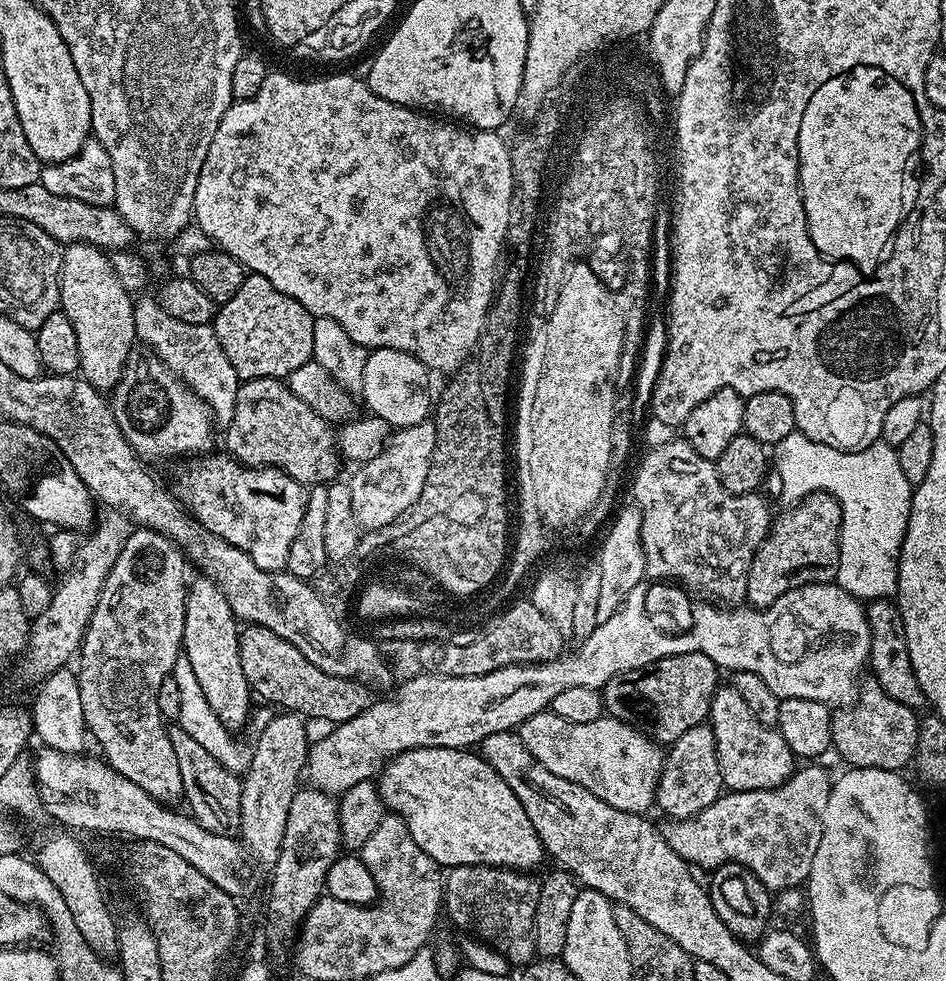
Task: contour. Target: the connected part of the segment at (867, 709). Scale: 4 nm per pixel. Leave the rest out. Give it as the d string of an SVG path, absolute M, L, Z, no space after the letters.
M879 686L865 687L857 696L854 704L840 706L832 713L832 748L842 759L845 765L853 768L881 768L891 772L900 772L904 767L913 763L918 746L921 717L917 709L902 706L902 702L894 702L890 694L886 694Z

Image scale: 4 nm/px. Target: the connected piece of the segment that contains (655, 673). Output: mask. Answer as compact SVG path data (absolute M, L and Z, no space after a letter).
M674 654L653 664L618 674L602 690L604 710L615 720L625 720L661 746L671 746L686 730L705 723L712 696L721 683L716 663L706 654Z

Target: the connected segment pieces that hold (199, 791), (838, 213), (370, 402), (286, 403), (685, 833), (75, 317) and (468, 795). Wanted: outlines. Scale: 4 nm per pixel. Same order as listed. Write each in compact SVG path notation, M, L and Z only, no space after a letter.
M179 724L168 728L168 737L177 756L178 770L181 771L184 800L187 801L192 818L203 829L214 834L235 837L241 826L241 786L243 781L235 772L229 772L214 754L204 749Z
M877 71L875 77L876 84L827 82L818 86L818 90L814 90L814 94L812 94L812 104L808 104L808 110L800 115L800 127L796 131L796 149L800 151L798 160L804 160L804 197L801 200L802 202L808 200L806 222L810 238L821 257L832 262L848 260L863 270L871 270L881 252L889 250L896 235L896 229L900 227L904 219L903 214L900 213L900 172L904 172L904 160L908 160L908 152L912 152L912 148L916 148L916 136L920 136L922 131L920 124L916 124L916 108L912 108L914 94L908 96L906 86L896 86L896 78L892 78L890 74Z
M375 348L369 351L366 367L358 385L368 412L386 421L392 428L418 425L429 417L430 370L414 355L393 348Z
M254 378L241 383L234 418L226 426L227 455L246 468L278 468L305 486L324 486L335 481L341 457L334 428L306 402L295 396L283 379Z
M812 762L807 766L808 768L801 767L799 770L793 772L792 777L788 779L785 784L779 784L776 788L767 788L766 790L746 790L745 792L734 792L731 790L725 791L721 796L719 796L713 804L710 806L706 806L706 810L702 810L698 814L694 814L690 818L686 818L685 820L678 820L675 822L668 822L668 825L663 825L662 831L664 834L664 840L670 846L670 850L674 850L674 854L678 854L684 861L687 862L690 866L695 866L697 869L700 868L708 868L707 870L715 870L717 868L721 868L723 864L741 864L742 866L746 866L746 870L750 870L755 876L758 878L758 882L762 882L769 890L769 892L773 894L779 894L785 892L788 888L800 888L801 885L807 881L808 875L810 874L810 866L814 866L814 854L818 851L818 842L822 842L822 826L824 825L824 819L826 818L826 802L830 802L830 790L832 789L832 781L833 777L831 775L828 776L828 772L824 768L819 768L819 763Z
M69 244L63 253L59 311L70 318L74 338L78 338L79 375L90 386L110 390L122 378L126 362L138 344L134 322L136 304L122 282L118 282L116 268L105 249L92 244Z
M411 748L400 753L399 756L391 757L390 762L385 763L378 773L378 787L380 797L384 800L385 809L389 813L401 816L410 830L410 838L414 838L414 842L418 842L418 846L422 846L422 850L426 850L426 854L430 854L430 858L434 858L434 862L445 869L480 865L515 869L520 873L527 873L528 868L536 868L543 860L546 860L542 842L538 838L534 826L530 826L530 818L526 818L526 810L522 806L522 802L518 802L518 794L514 794L514 790L510 790L510 786L506 786L506 782L502 782L498 770L494 770L494 766L490 766L490 762L486 762L484 757L475 751L463 748Z

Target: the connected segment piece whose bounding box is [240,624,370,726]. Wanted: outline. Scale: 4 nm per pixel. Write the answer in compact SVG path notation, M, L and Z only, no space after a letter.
M249 624L241 631L240 657L242 674L246 674L246 682L253 693L277 709L297 713L309 721L329 720L329 725L335 726L345 724L369 706L370 697L364 689L367 687L361 681L338 678L318 670L310 658L286 642L286 638L278 638L274 630L266 630L266 626Z

